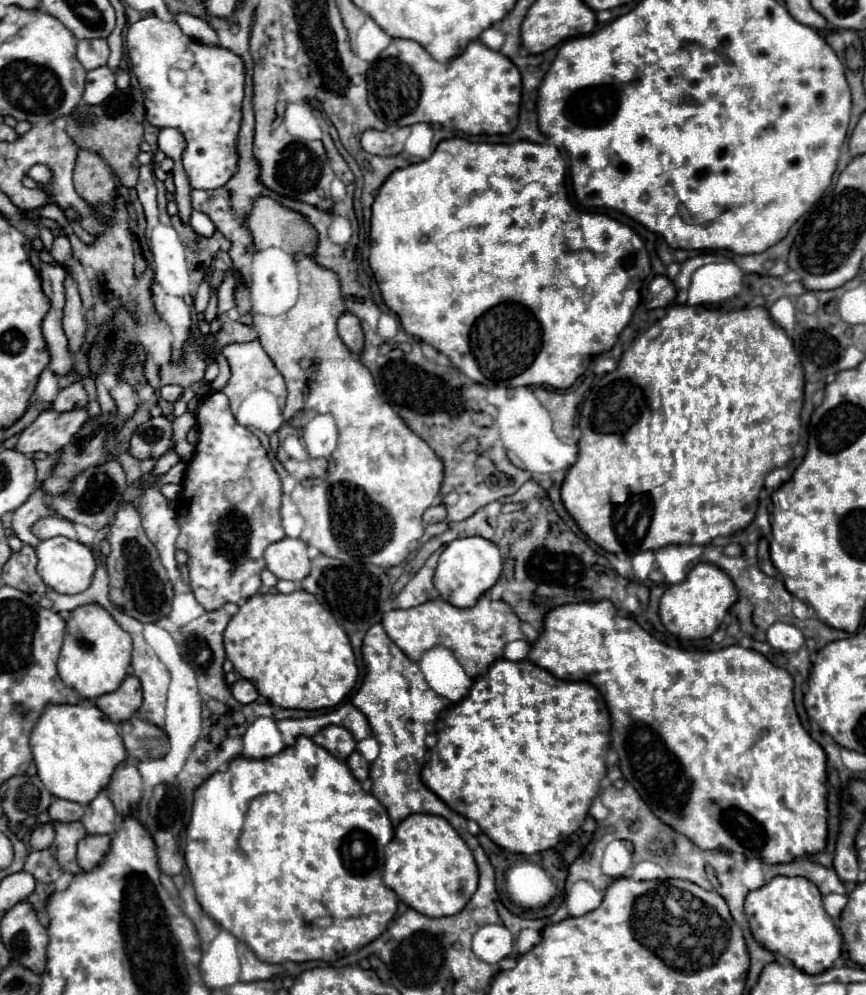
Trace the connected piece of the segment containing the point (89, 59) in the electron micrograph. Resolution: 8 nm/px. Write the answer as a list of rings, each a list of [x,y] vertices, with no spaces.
[[[93,40],[93,42],[77,44],[77,60],[83,64],[85,70],[107,66],[107,58],[109,58],[107,40]]]

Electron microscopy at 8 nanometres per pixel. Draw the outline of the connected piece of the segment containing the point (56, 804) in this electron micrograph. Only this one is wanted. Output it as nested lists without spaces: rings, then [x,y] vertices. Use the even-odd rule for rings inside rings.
[[[55,798],[49,806],[49,816],[53,822],[73,822],[73,820],[81,820],[83,816],[83,804],[71,802],[71,800],[63,800],[63,798]]]

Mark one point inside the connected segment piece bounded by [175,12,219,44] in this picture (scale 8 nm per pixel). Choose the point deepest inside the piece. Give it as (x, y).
(196, 27)

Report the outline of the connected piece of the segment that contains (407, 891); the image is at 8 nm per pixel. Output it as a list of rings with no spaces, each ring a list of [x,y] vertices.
[[[411,814],[397,826],[393,840],[385,848],[383,884],[391,888],[407,906],[411,906],[423,916],[429,918],[453,916],[465,908],[465,904],[477,890],[477,864],[467,844],[461,840],[461,836],[445,818],[431,814]]]

